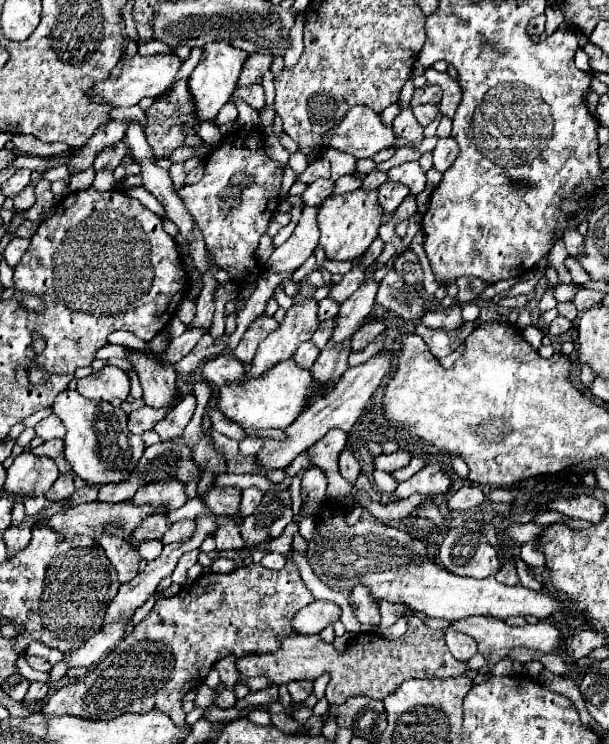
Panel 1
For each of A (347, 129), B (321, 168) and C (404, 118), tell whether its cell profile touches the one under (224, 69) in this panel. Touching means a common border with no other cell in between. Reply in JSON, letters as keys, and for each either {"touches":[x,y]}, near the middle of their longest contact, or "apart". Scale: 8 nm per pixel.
{"A":"apart","B":"apart","C":"apart"}

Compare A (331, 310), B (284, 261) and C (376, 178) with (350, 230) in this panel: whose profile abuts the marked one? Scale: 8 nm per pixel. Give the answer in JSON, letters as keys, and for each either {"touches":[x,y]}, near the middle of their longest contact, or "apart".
{"A":"apart","B":{"touches":[318,228]},"C":{"touches":[369,190]}}

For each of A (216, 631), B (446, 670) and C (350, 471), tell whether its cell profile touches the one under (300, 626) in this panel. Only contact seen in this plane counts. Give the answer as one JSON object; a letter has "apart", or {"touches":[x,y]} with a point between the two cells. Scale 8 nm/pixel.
{"A":{"touches":[297,612]},"B":{"touches":[305,634]},"C":"apart"}

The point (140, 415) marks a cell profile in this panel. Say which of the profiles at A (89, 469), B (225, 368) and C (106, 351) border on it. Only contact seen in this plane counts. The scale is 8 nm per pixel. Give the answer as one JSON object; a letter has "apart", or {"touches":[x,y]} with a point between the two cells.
{"A":{"touches":[127,425]},"B":"apart","C":"apart"}

